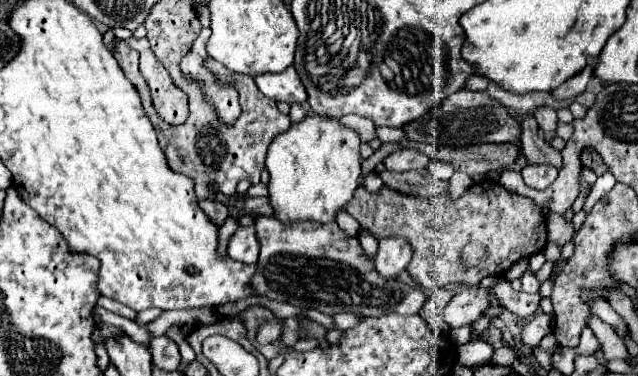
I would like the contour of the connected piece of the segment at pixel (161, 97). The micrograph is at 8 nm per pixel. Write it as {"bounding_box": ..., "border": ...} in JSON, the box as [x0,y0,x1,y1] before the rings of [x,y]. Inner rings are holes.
{"bounding_box":[127,37,189,123],"border":[[[131,37],[131,39],[127,39],[127,43],[129,43],[129,47],[139,51],[139,69],[151,89],[151,99],[153,99],[155,107],[159,111],[165,111],[165,113],[157,113],[157,115],[165,123],[183,123],[189,115],[187,95],[173,85],[167,69],[153,55],[150,43],[145,37],[143,39]]]}

